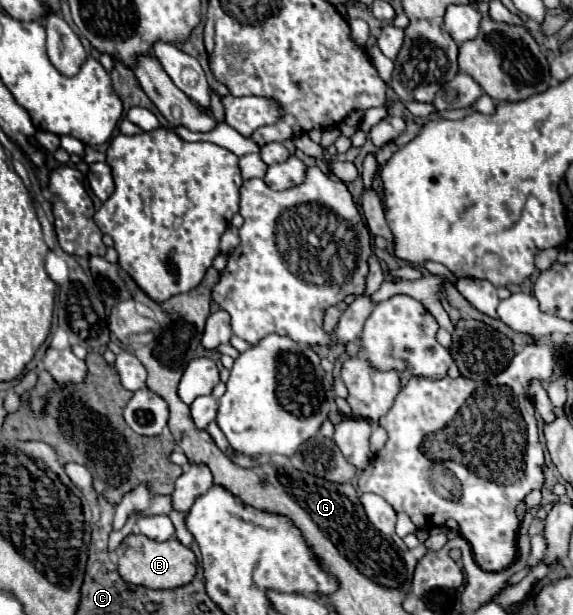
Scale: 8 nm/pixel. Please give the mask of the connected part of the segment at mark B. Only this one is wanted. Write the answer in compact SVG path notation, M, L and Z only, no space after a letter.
M130 534L116 548L116 554L118 554L118 572L130 584L148 588L176 588L176 586L186 586L196 574L194 552L176 538L170 538L166 542L156 542L142 534Z

